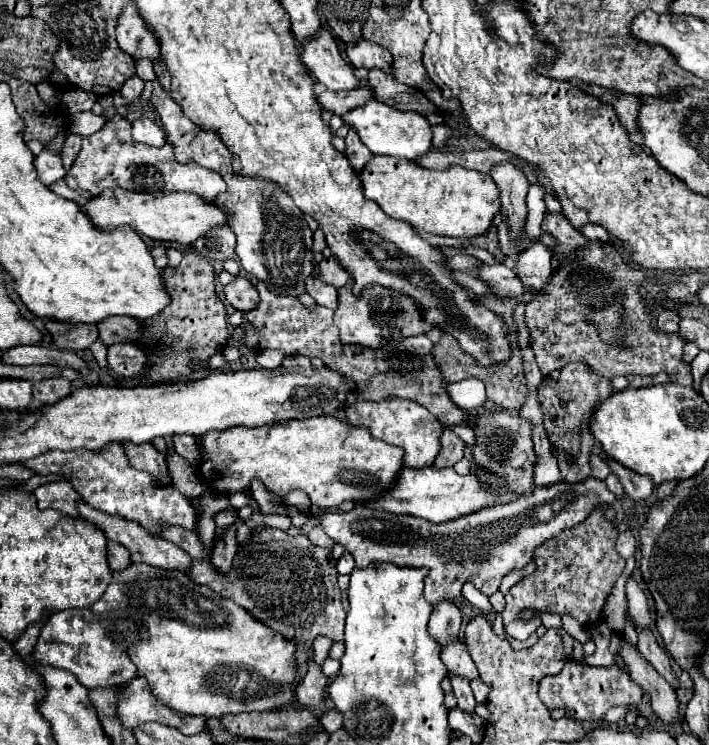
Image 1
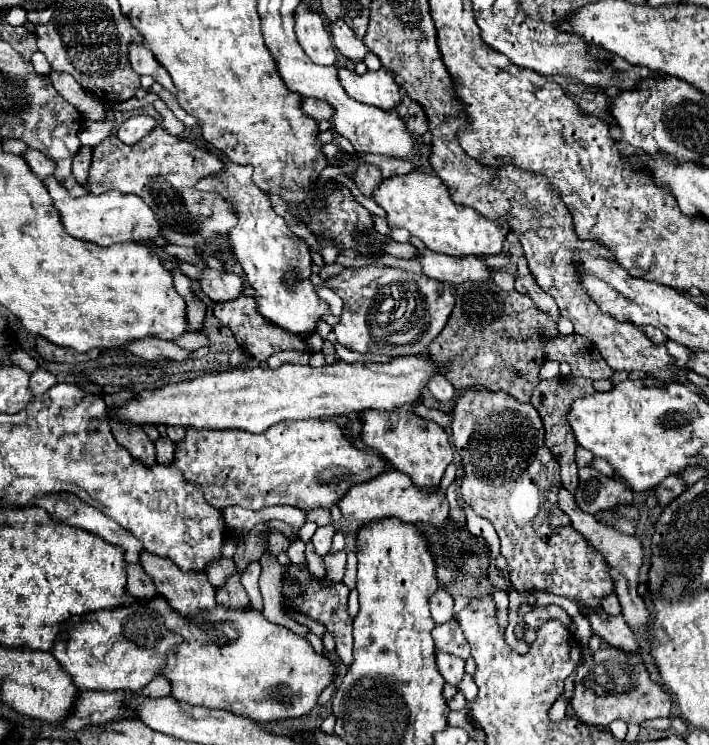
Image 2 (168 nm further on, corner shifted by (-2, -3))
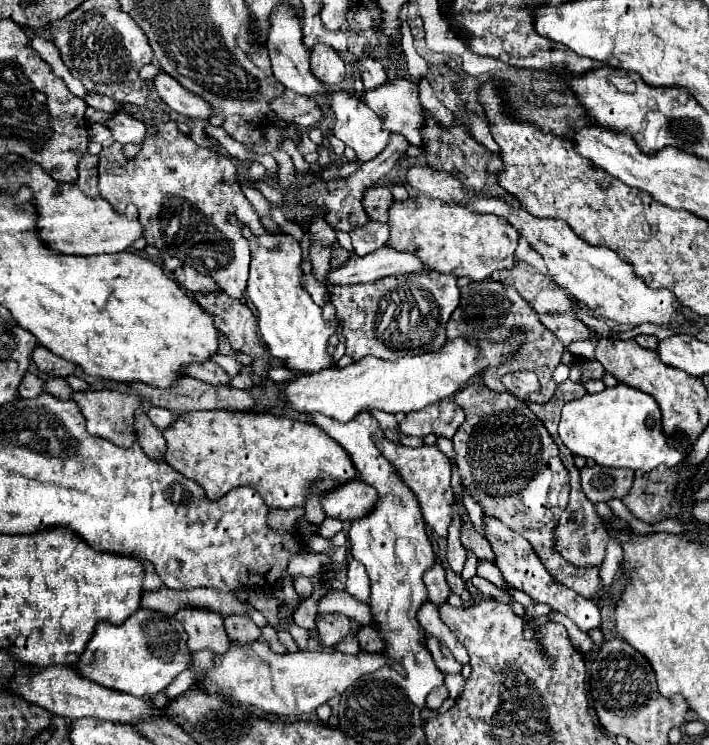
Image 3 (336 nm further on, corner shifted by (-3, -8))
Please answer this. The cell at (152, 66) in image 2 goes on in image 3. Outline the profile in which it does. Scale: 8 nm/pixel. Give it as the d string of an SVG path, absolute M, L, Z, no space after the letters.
M159 72L155 76L155 88L161 96L161 100L175 110L177 114L185 116L185 118L201 118L201 120L209 120L213 114L213 108L207 100L203 100L201 96L189 92L187 88L183 88L175 78L171 78L169 74Z

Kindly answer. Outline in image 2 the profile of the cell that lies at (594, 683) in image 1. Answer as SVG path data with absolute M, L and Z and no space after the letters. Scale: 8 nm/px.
M606 647L596 651L590 663L578 667L574 679L574 693L570 697L570 707L574 709L576 717L582 723L606 729L614 719L640 725L644 719L668 717L672 705L670 705L670 695L662 691L658 683L650 681L648 667L644 661L620 649Z

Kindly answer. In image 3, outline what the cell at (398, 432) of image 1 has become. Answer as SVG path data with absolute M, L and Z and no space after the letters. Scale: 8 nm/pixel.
M387 438L379 442L383 456L391 462L399 478L407 484L407 488L415 494L421 504L423 518L427 526L441 538L447 538L447 528L453 520L453 488L451 488L451 464L449 458L437 446L421 446L421 448L405 448L401 444L393 444Z

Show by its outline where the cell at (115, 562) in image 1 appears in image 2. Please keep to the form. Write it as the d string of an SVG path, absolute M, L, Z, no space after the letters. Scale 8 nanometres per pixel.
M126 563L126 575L128 575L126 591L130 597L144 601L144 599L152 599L156 595L156 587L154 587L152 579L144 573L142 565Z

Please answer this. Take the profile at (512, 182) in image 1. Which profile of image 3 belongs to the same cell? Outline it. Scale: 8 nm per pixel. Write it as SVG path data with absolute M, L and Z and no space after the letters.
M545 314L541 324L549 328L565 346L575 340L597 340L599 336L577 314Z

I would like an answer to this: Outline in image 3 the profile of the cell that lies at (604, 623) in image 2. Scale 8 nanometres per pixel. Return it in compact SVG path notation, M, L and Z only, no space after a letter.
M483 514L483 522L485 522L487 540L489 540L491 550L495 554L495 564L501 570L501 574L503 574L503 578L505 578L507 584L515 586L517 590L523 590L535 602L543 602L543 604L549 604L553 610L559 610L569 620L573 620L583 632L601 626L601 614L599 614L597 604L593 604L593 600L587 600L587 598L577 596L577 592L573 592L573 590L565 588L563 584L559 584L557 580L553 580L551 574L541 564L541 560L537 558L537 554L533 552L533 548L527 544L527 540L523 540L511 528L505 528L505 524L501 524L499 520L495 520L493 516Z

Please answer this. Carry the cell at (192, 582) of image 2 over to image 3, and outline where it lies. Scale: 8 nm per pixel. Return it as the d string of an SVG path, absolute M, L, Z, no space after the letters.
M183 608L175 614L175 618L185 626L185 632L189 634L187 646L193 654L201 650L225 654L229 650L231 640L219 614L199 608Z

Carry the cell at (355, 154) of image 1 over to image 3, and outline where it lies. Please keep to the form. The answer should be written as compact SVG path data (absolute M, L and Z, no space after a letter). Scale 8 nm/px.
M373 186L369 188L369 192L365 192L365 212L369 214L371 220L387 224L389 218L387 210L391 208L391 204L393 204L393 196L385 186Z

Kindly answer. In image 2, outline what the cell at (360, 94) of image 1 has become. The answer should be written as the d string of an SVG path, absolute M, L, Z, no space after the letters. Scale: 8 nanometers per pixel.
M304 99L302 101L302 109L310 115L310 117L314 117L316 121L332 121L332 117L334 117L334 109L330 107L330 103L326 103L326 101L320 101L320 99Z

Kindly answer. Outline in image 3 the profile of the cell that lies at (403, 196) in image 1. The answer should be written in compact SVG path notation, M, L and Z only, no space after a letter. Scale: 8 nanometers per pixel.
M411 196L405 202L393 202L393 208L389 210L389 228L391 228L389 246L393 250L411 252L427 268L437 270L441 274L453 274L457 278L469 278L471 282L487 280L493 272L499 270L511 270L517 240L519 240L517 232L513 232L513 228L509 228L505 220L497 216L477 216L467 208L453 208L453 204L433 200L431 196Z

